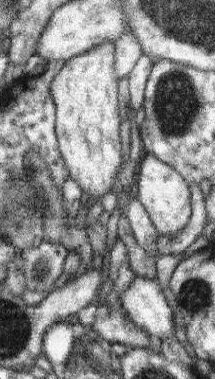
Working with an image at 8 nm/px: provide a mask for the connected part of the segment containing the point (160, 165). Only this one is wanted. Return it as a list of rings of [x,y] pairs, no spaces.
[[[147,152],[147,156],[141,160],[139,172],[137,172],[137,198],[147,206],[155,220],[155,228],[165,234],[177,234],[179,230],[185,230],[185,226],[191,220],[193,206],[191,206],[191,188],[189,182],[167,162],[163,162],[159,156]]]

